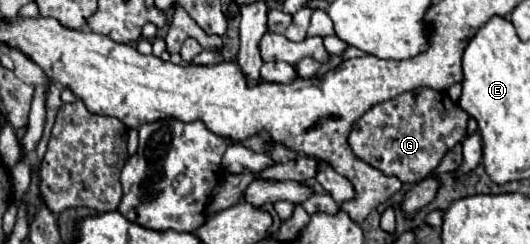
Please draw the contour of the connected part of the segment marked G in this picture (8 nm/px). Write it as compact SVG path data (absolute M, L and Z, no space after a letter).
M419 87L407 93L401 93L399 97L379 103L371 107L361 119L353 123L353 129L347 137L347 143L361 161L369 163L371 167L377 167L383 175L393 175L401 179L401 183L419 183L421 179L429 177L445 153L453 149L455 145L463 143L467 139L467 123L469 123L469 113L463 111L455 101L449 99L447 91L437 91L429 87Z

